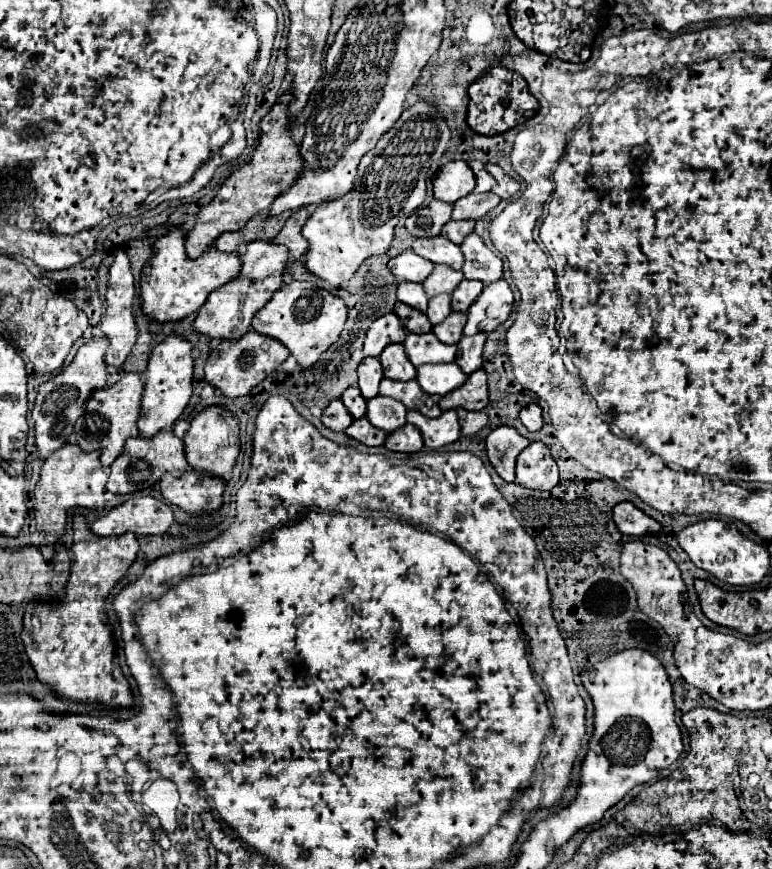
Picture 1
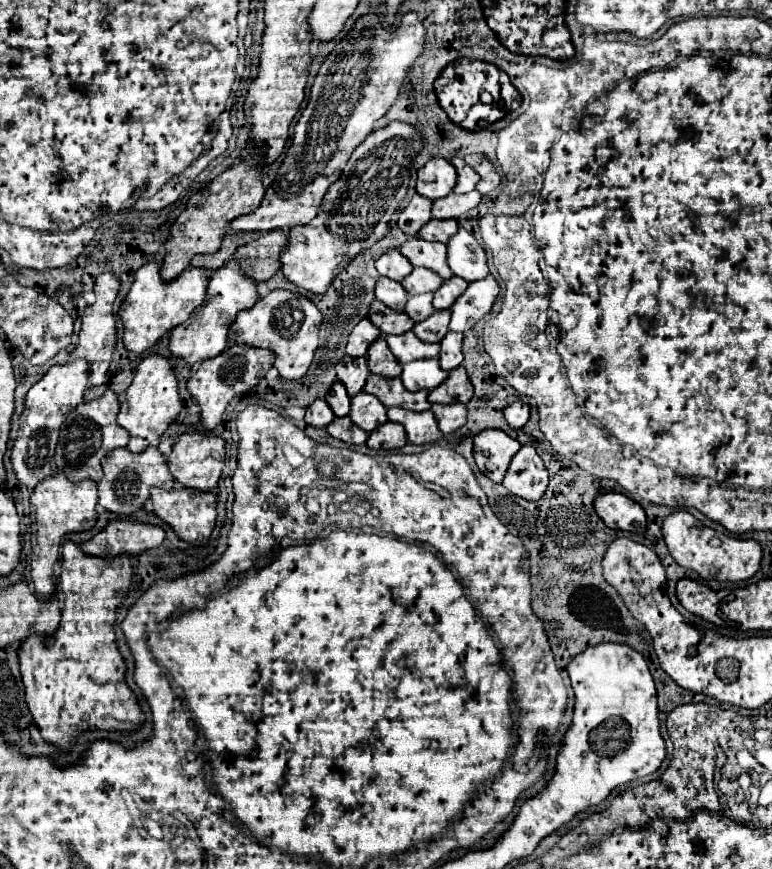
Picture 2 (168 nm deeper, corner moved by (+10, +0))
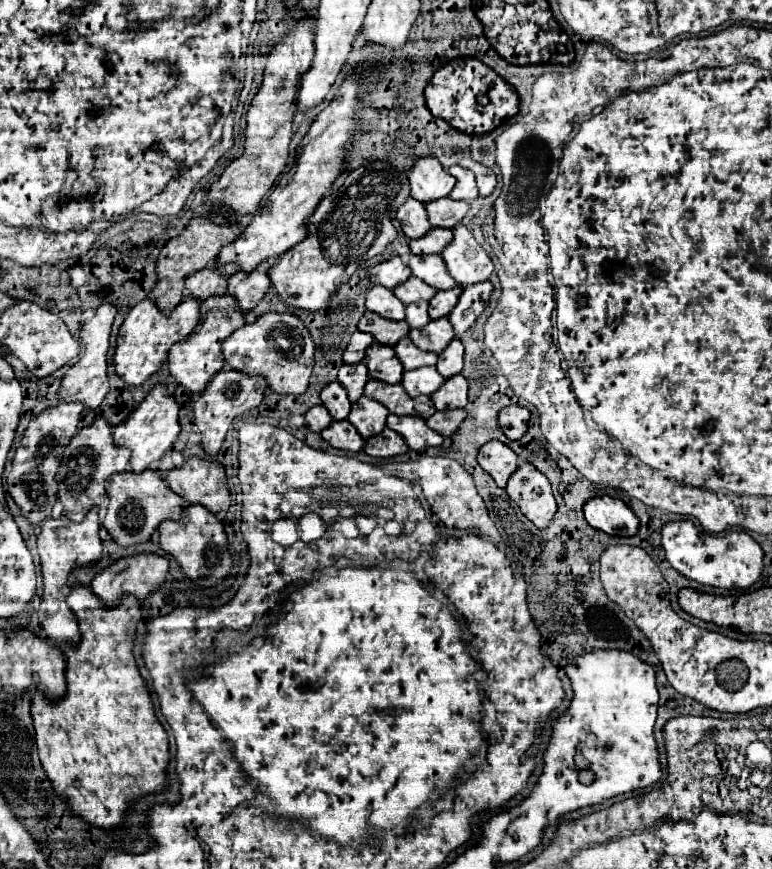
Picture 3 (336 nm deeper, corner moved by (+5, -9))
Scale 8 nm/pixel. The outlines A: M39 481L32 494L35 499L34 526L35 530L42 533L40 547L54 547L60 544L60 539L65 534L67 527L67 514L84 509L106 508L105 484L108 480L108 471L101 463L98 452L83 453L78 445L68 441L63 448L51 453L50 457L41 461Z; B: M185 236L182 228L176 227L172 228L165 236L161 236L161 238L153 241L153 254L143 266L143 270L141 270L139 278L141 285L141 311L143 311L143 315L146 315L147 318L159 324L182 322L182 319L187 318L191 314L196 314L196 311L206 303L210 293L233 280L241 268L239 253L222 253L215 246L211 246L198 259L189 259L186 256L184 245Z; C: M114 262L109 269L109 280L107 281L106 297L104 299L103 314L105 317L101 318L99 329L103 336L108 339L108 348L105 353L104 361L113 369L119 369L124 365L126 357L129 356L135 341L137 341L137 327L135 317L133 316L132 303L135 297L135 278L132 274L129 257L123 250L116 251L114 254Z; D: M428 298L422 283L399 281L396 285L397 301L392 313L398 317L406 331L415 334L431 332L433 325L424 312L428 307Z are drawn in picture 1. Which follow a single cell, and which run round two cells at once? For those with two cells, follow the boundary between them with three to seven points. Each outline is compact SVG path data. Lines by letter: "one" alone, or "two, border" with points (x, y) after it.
A: one
B: one
C: one
D: two, border (397, 300), (410, 306), (423, 312)

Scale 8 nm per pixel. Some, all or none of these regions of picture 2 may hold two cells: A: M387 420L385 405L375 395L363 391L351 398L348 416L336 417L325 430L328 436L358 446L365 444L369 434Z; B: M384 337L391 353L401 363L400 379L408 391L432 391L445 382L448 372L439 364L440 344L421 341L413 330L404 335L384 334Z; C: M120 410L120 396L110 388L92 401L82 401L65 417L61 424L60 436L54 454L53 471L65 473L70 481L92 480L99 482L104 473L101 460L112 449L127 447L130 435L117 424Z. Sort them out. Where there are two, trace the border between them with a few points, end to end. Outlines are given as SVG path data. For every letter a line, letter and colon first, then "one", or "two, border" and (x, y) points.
A: two, border (348, 415), (355, 424), (369, 433)
B: two, border (437, 358), (419, 358), (402, 366)
C: one

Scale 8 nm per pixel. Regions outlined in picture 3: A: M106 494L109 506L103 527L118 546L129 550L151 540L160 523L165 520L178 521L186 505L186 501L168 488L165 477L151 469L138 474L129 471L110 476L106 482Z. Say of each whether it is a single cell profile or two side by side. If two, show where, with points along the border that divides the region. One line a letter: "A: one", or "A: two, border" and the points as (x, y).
A: one

